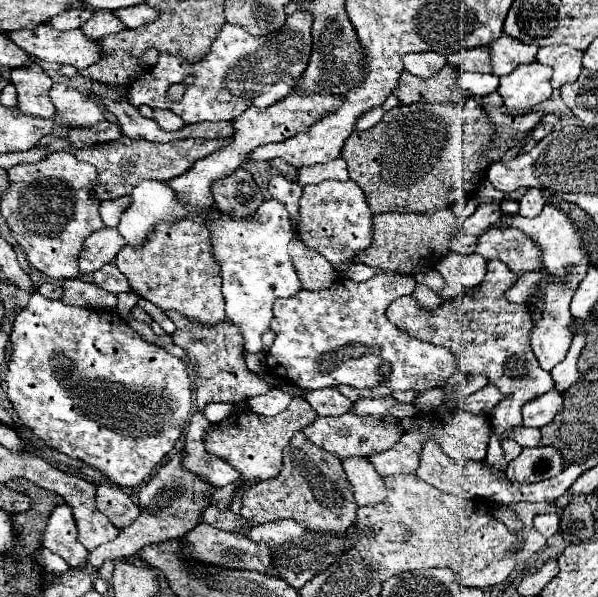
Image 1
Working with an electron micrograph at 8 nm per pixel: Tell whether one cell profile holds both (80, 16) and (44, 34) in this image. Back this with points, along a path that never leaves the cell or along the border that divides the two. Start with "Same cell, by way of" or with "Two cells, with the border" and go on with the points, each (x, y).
Two cells, with the border (49, 24), (52, 25), (52, 27), (54, 27), (54, 29), (57, 29), (58, 31), (71, 31), (72, 29), (80, 28)

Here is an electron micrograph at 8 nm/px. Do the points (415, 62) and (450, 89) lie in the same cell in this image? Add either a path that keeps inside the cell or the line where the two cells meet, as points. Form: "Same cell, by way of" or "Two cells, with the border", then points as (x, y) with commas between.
Two cells, with the border (403, 70), (406, 70), (409, 74), (427, 79), (447, 64)

